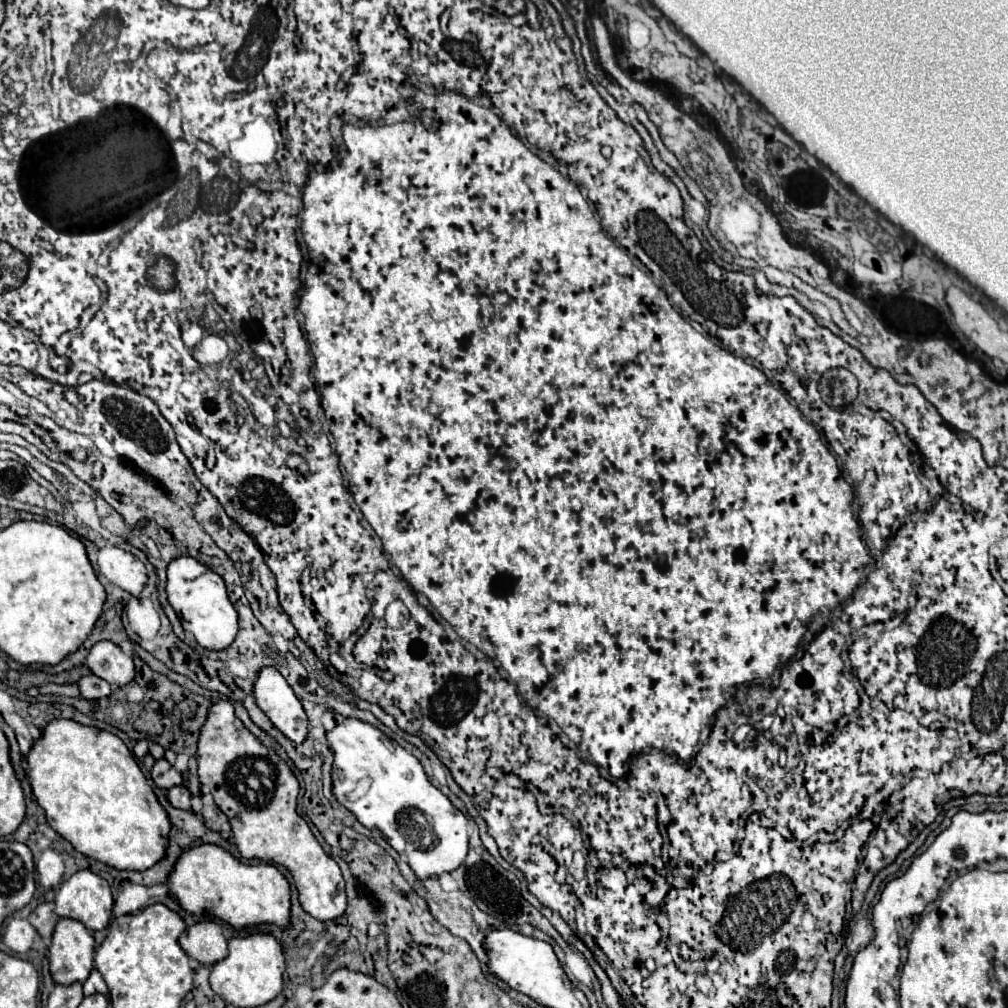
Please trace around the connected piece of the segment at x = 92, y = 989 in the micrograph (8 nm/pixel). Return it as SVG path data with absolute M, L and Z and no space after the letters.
M93 968L91 970L91 976L85 980L85 984L83 984L83 992L87 994L87 996L91 996L91 994L107 994L107 984L103 982L103 978L101 978L101 974Z

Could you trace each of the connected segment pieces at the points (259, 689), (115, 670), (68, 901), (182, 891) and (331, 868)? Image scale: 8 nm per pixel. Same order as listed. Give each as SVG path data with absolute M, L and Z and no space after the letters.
M261 668L253 684L253 698L265 716L289 740L301 744L307 736L307 716L291 686L275 668Z
M97 642L89 650L87 666L95 676L107 680L111 686L125 686L135 676L131 656L123 654L113 642Z
M91 870L73 874L55 894L55 914L79 920L91 932L109 926L111 908L113 896L109 884Z
M217 844L185 848L167 876L169 896L191 914L213 914L241 930L255 924L289 926L289 882L273 864L243 864Z
M219 698L213 700L207 712L207 720L199 732L199 744L197 744L197 774L199 782L207 786L215 798L215 804L219 810L229 818L235 846L239 854L247 860L257 858L265 862L273 862L279 866L285 866L299 892L299 904L301 908L311 914L317 920L335 920L339 918L345 908L345 880L341 876L341 870L333 858L329 858L321 844L315 840L309 824L295 812L297 806L297 794L299 794L299 782L291 768L281 760L273 750L265 748L235 716L233 706L229 700Z

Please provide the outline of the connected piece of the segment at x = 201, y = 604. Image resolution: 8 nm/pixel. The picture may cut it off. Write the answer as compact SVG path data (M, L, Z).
M181 556L167 566L167 598L177 616L181 618L183 630L191 632L199 646L209 650L223 650L233 642L237 634L237 612L227 598L225 582L207 566L199 564L195 558Z

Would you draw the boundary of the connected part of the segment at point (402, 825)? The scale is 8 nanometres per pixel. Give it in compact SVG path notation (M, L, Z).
M337 718L335 726L325 732L325 738L329 750L333 752L333 770L331 770L333 796L337 798L339 804L351 810L365 828L379 830L385 836L387 844L407 860L417 878L425 880L429 876L439 876L443 872L451 872L457 866L461 866L469 842L467 818L463 816L461 810L457 810L449 802L449 798L441 790L437 790L429 782L421 762L413 754L409 754L405 748L401 748L397 742L393 742L373 724L361 722L357 718Z

